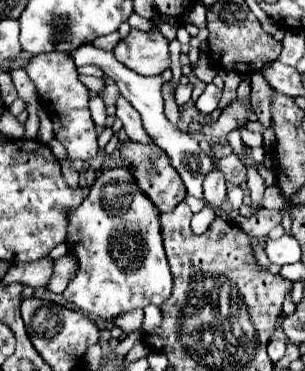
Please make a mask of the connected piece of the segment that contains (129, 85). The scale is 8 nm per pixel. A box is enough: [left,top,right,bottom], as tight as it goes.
[71,44,213,198]

